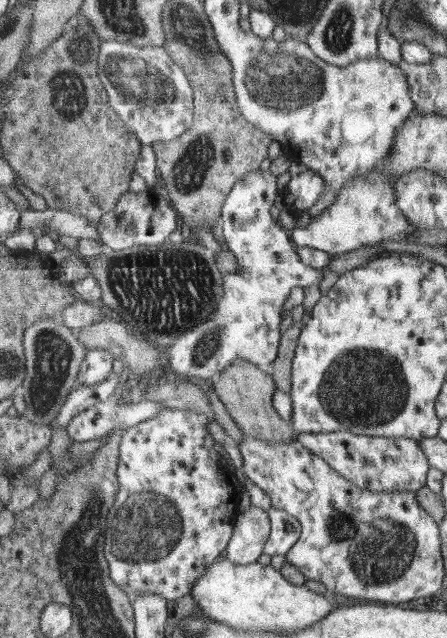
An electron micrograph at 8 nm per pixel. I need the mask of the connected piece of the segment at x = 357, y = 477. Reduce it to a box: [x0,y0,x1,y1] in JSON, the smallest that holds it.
[295,431,429,492]

